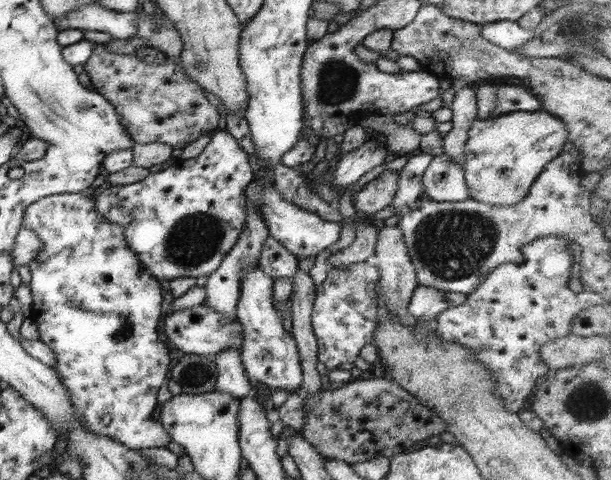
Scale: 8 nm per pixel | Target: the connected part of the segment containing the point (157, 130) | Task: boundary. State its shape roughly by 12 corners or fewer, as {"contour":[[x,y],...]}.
{"contour":[[94,44],[83,68],[136,144],[183,150],[222,110],[177,59]]}

